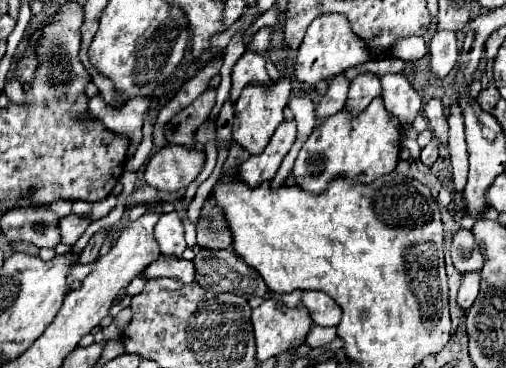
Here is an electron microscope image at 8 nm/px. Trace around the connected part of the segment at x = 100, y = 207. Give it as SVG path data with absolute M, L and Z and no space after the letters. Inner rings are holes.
M113 194L109 195L107 199L103 201L93 203L93 207L91 208L90 212L84 214L90 222L96 221L101 219L109 214L117 205L116 196Z

